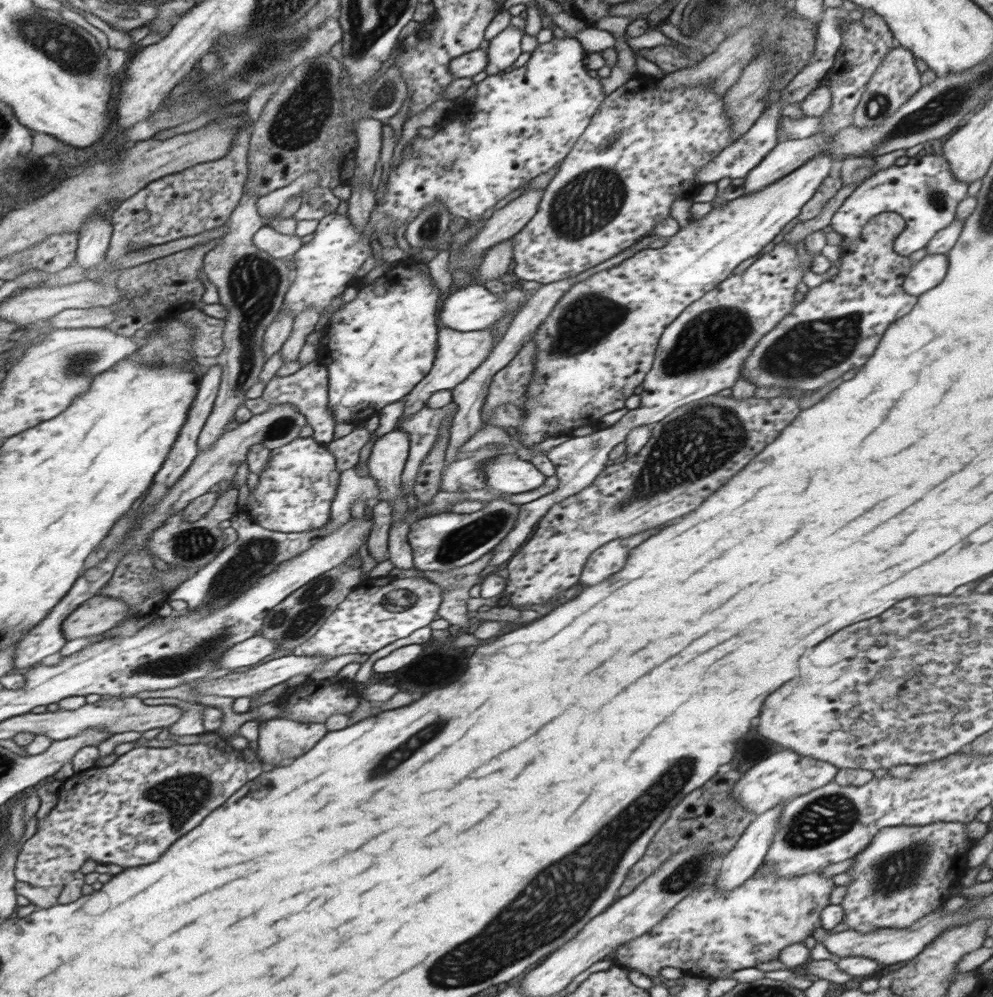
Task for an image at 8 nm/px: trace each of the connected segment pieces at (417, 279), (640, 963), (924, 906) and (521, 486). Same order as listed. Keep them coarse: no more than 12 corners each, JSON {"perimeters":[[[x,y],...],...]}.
{"perimeters":[[[402,260],[318,342],[335,423],[406,397],[445,295]],[[761,868],[704,884],[615,951],[646,976],[714,980],[822,927],[837,888]],[[962,822],[878,831],[842,922],[906,928],[944,905],[974,843]],[[517,454],[487,461],[486,488],[520,494],[540,488],[546,475]]]}

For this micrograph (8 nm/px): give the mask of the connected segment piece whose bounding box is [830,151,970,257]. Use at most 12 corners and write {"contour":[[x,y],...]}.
{"contour":[[929,151],[868,176],[830,224],[848,244],[882,212],[900,256],[954,221],[970,184]]}

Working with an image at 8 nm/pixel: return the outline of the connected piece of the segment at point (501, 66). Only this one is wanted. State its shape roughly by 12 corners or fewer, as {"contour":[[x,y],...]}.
{"contour":[[512,24],[490,41],[488,75],[503,73],[523,53],[524,32]]}

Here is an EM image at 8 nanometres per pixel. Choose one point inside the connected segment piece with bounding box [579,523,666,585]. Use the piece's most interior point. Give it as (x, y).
(604, 561)

